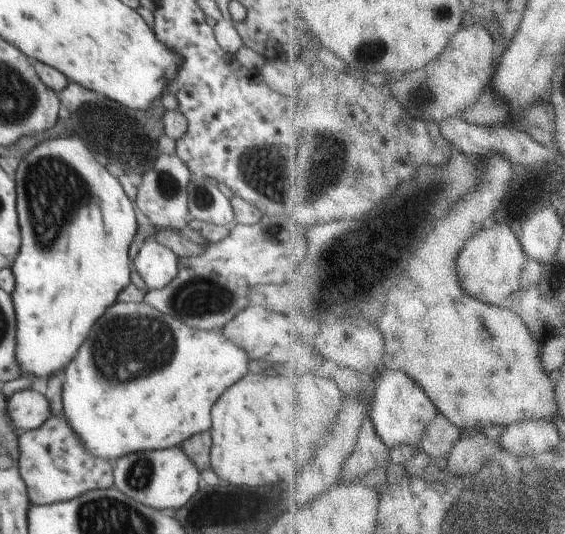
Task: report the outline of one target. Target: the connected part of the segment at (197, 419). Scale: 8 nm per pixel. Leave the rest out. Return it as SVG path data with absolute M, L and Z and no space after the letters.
M118 301L95 323L87 343L62 373L62 416L99 459L171 449L210 429L212 405L247 371L247 351L231 343L222 330L197 331L147 303Z

